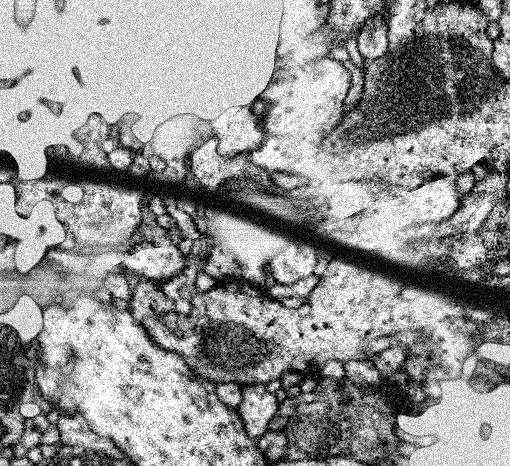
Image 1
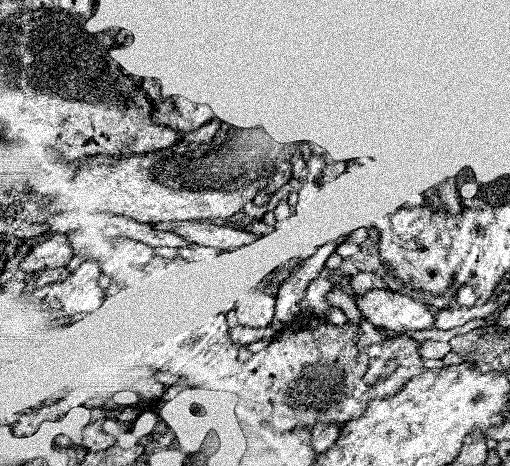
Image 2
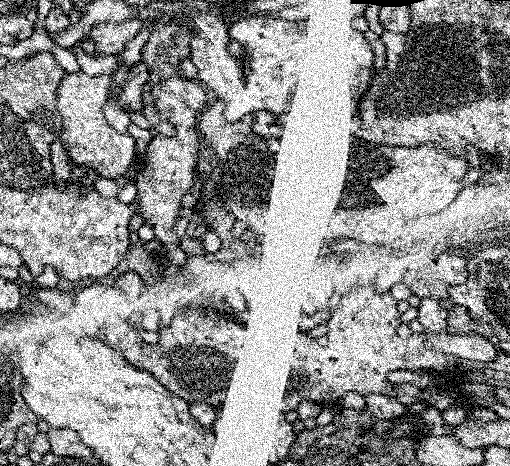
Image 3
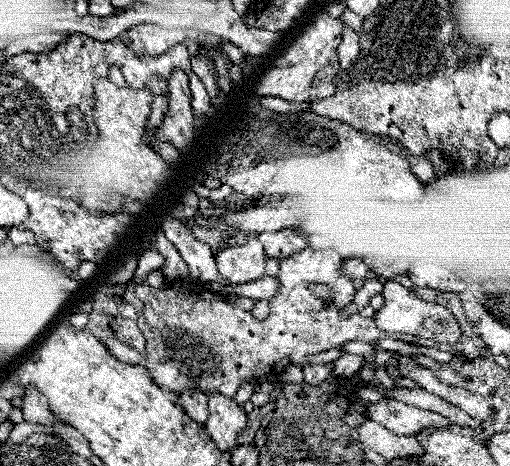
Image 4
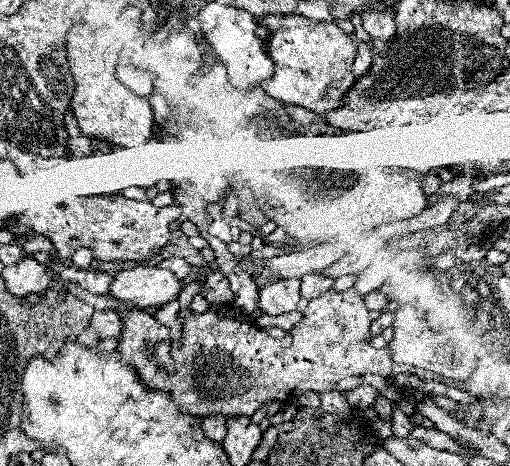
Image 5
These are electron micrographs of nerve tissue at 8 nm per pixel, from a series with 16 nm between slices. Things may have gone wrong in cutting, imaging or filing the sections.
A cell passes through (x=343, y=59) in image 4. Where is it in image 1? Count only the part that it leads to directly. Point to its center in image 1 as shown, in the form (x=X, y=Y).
(x=355, y=96)

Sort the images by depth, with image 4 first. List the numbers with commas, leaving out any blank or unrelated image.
4, 2, 5, 1, 3

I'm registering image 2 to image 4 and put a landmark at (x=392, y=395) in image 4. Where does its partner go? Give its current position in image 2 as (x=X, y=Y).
(x=107, y=414)

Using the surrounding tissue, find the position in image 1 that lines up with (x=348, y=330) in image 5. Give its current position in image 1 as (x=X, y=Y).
(x=375, y=288)

